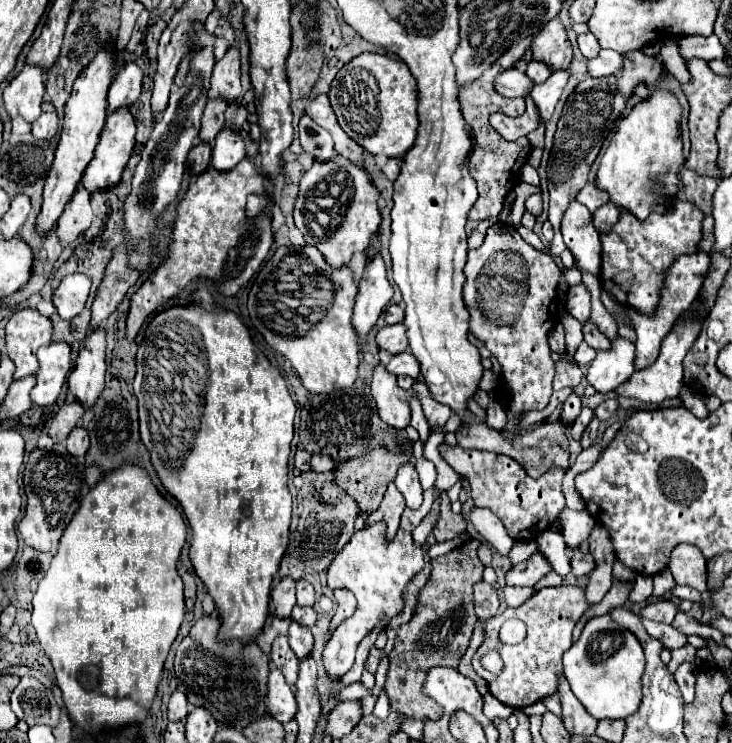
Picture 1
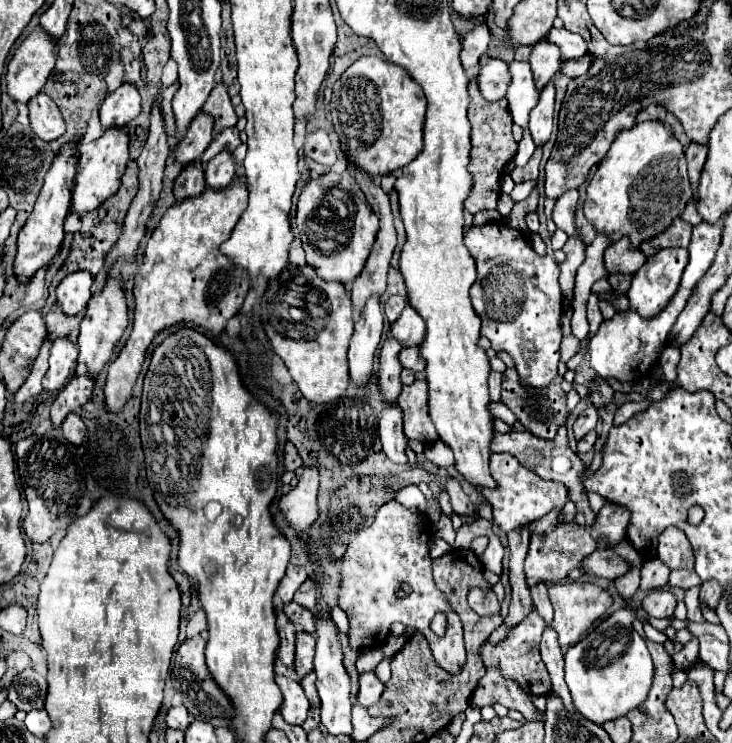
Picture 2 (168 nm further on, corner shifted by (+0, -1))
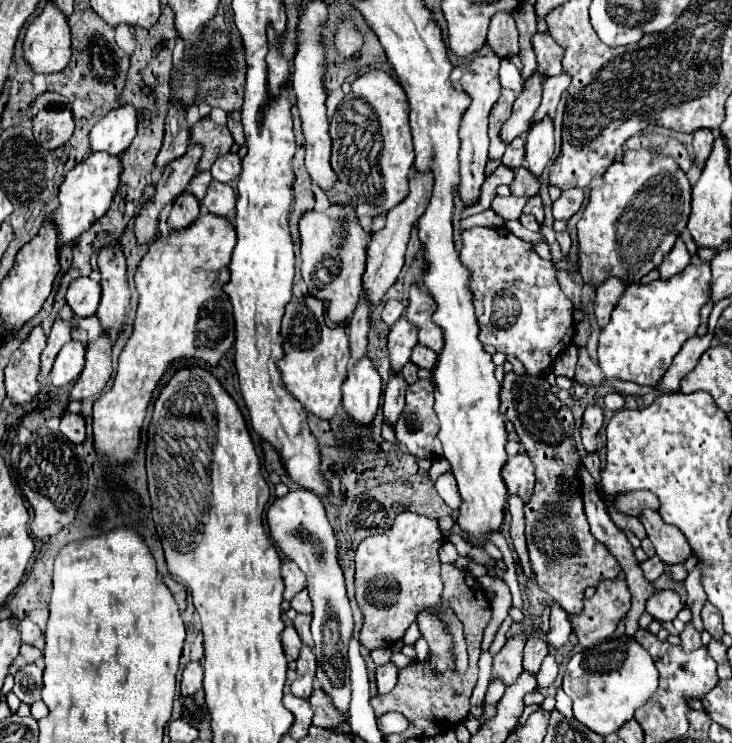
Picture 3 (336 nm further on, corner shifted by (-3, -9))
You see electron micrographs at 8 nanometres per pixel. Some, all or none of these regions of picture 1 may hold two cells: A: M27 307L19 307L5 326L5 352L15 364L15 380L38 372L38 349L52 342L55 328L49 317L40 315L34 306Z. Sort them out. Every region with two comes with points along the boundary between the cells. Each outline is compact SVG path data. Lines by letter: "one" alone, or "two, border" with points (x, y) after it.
A: one

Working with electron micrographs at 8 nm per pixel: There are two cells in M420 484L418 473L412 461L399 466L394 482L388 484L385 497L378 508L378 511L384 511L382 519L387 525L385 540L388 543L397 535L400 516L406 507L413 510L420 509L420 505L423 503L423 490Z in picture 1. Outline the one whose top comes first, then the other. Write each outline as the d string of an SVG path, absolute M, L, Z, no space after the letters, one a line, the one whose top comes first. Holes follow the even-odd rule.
M412 461L399 466L394 482L401 496L404 496L405 504L410 509L420 509L422 505L422 486Z
M390 482L382 504L380 504L380 508L378 508L378 511L384 511L384 513L382 513L382 515L384 515L382 519L384 519L387 525L385 540L387 540L388 543L397 535L401 520L400 516L402 516L406 507L404 496L401 496L396 484Z

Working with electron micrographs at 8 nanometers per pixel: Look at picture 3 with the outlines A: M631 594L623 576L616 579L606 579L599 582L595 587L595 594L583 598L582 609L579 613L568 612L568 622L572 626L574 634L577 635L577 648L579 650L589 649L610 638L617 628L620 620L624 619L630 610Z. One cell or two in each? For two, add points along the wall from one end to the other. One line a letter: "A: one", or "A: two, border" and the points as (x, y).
A: one

